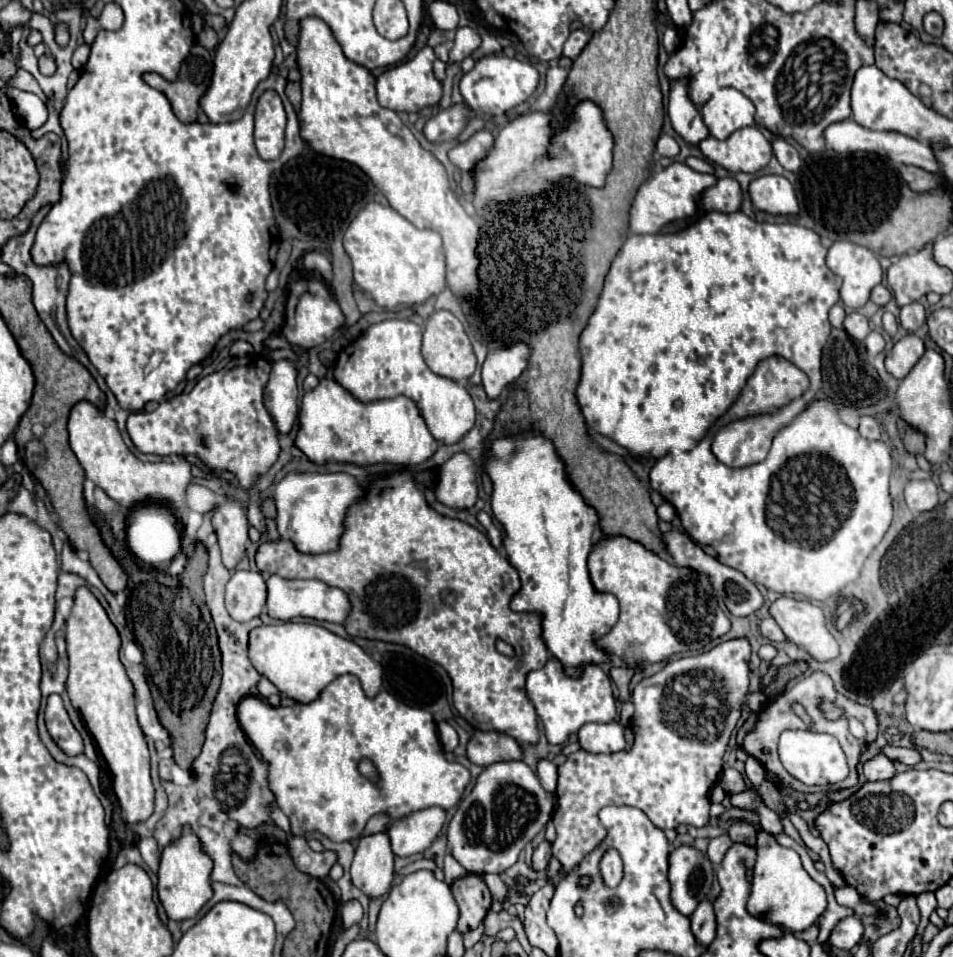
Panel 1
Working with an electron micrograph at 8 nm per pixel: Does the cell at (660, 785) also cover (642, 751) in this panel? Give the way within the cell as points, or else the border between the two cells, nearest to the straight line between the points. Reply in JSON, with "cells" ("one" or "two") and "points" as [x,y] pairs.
{"cells":"one","points":[[662,761]]}

